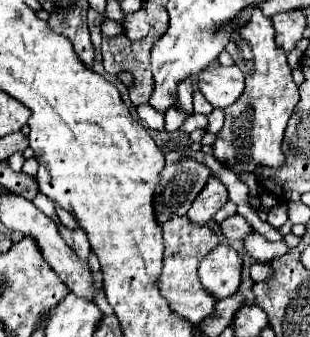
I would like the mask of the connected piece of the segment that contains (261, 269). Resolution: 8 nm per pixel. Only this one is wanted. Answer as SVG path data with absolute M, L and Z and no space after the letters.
M254 263L250 275L254 281L268 281L268 277L272 277L272 265L270 263Z

